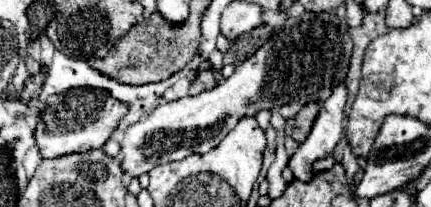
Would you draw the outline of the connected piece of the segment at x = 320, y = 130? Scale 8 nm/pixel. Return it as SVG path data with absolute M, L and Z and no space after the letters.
M339 84L333 88L329 100L321 104L319 116L313 124L307 140L297 148L297 152L289 158L289 168L293 170L297 180L309 182L313 178L311 164L319 158L325 158L337 146L343 134L343 110L347 102L347 86Z

